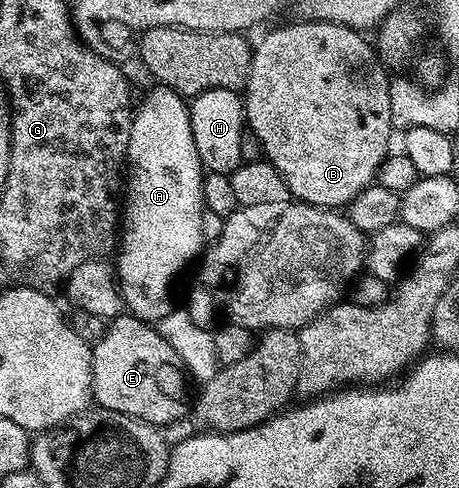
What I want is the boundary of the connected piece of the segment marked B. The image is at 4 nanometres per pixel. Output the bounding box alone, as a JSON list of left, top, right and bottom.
[243,19,394,207]

